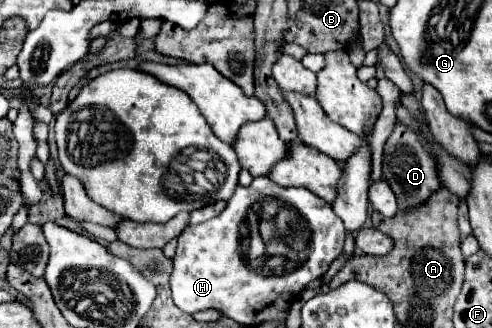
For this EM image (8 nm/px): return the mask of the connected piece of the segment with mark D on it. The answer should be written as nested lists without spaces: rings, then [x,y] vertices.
[[[396,123],[392,135],[384,145],[384,179],[390,183],[392,191],[398,197],[398,207],[418,207],[432,191],[440,187],[440,179],[436,175],[436,161],[420,143],[420,137],[414,129]]]

